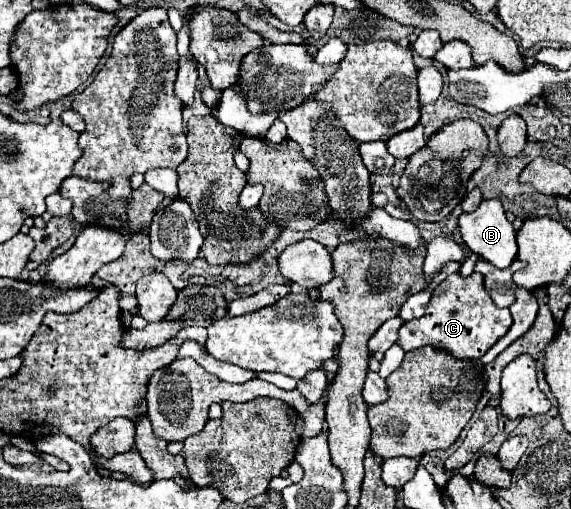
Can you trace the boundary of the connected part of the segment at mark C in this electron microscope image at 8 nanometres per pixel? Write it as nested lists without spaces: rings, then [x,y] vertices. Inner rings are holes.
[[[473,272],[463,278],[459,274],[451,274],[443,280],[431,296],[425,314],[417,320],[405,322],[399,330],[399,346],[403,350],[417,350],[421,346],[435,346],[451,352],[455,358],[477,360],[481,358],[507,330],[511,328],[511,312],[509,308],[497,308],[483,290],[483,276]]]

